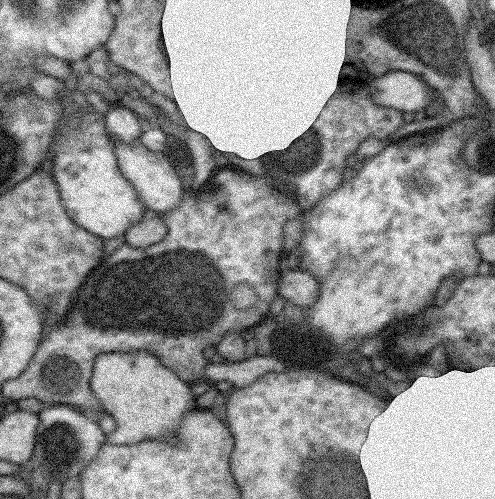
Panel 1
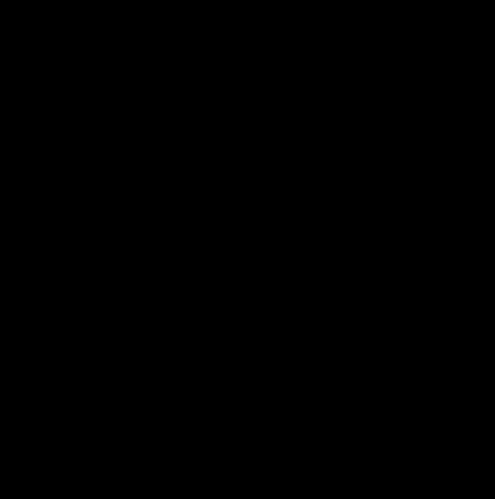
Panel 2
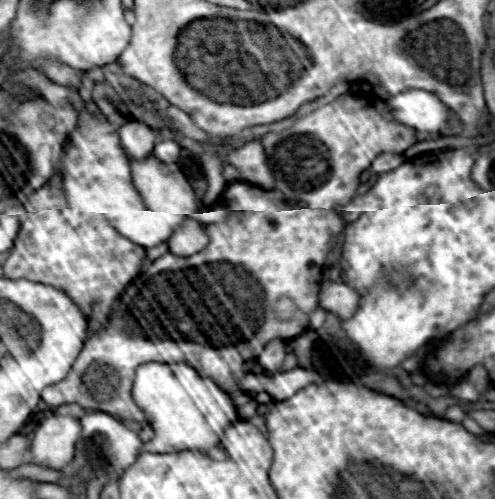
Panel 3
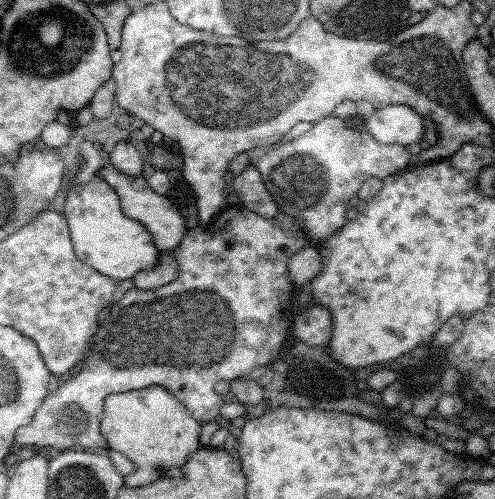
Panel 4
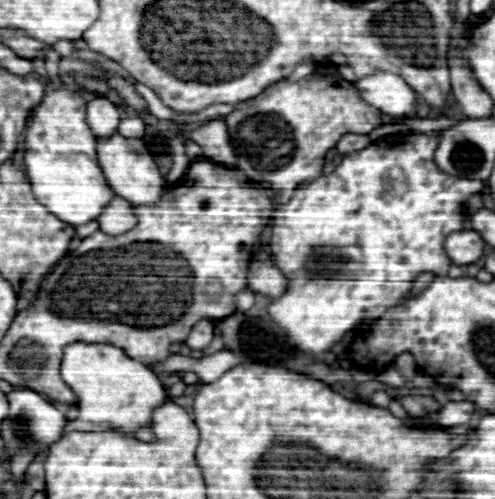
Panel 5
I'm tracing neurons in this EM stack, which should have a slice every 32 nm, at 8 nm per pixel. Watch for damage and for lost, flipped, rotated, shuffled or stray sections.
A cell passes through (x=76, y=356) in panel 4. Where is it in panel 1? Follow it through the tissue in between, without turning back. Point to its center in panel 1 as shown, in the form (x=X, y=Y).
(x=25, y=237)

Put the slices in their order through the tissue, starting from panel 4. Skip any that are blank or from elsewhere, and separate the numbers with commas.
4, 1, 3, 5

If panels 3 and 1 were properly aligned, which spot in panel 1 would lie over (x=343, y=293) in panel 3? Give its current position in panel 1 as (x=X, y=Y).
(x=301, y=280)

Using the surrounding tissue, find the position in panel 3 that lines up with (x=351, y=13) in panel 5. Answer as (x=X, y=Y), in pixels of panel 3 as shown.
(x=384, y=31)

